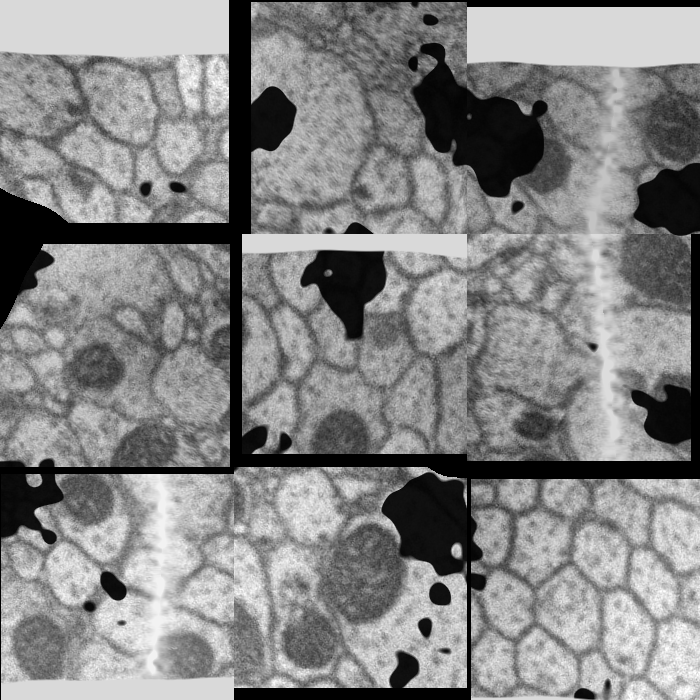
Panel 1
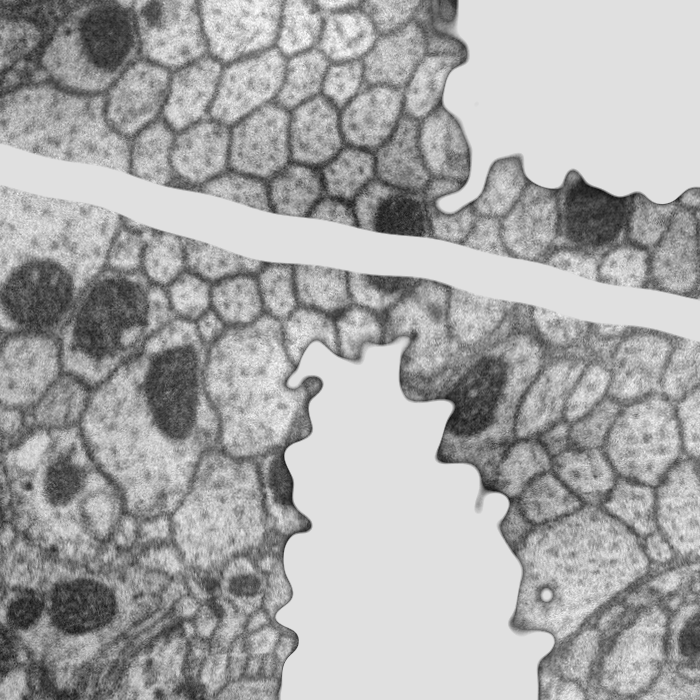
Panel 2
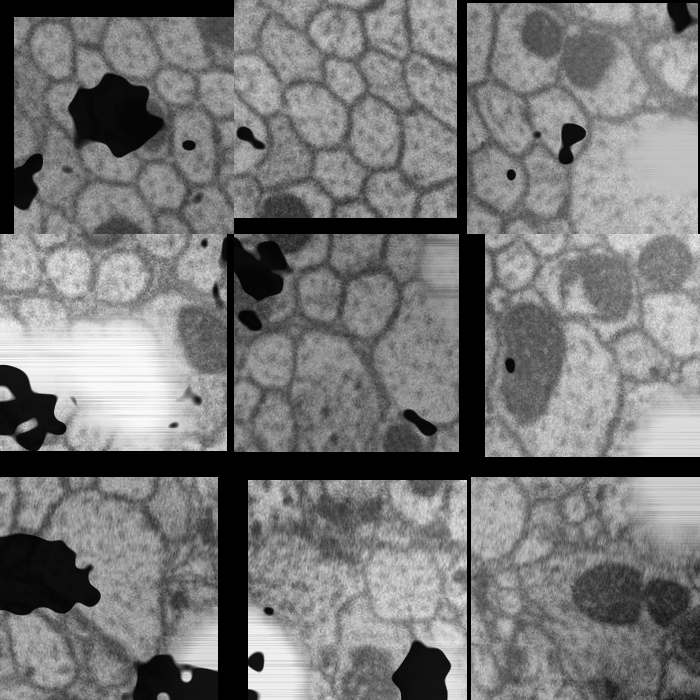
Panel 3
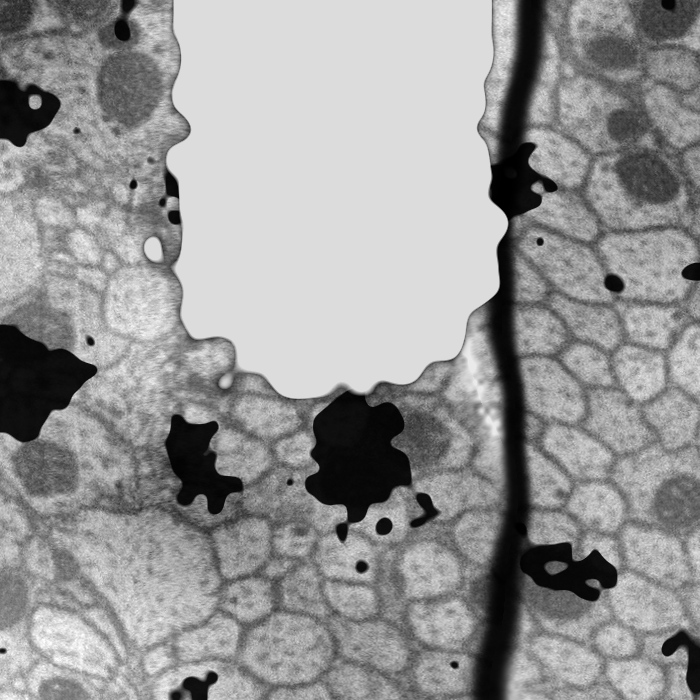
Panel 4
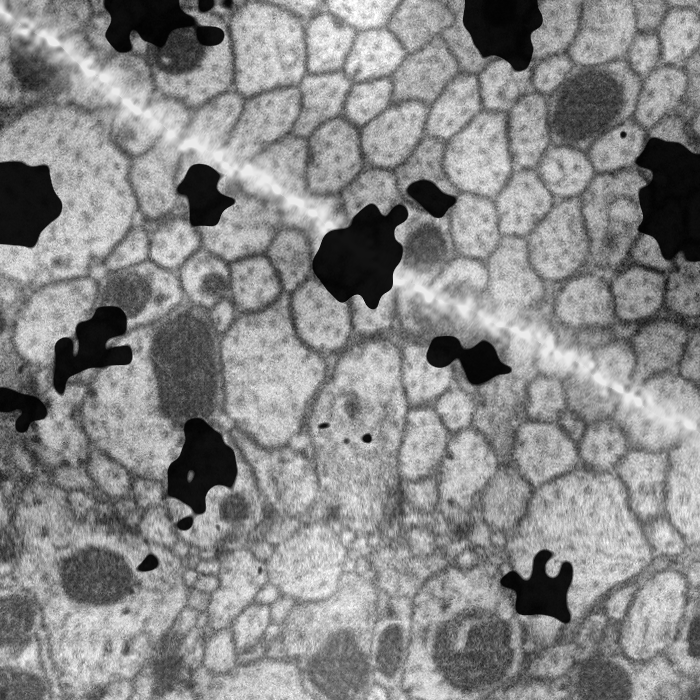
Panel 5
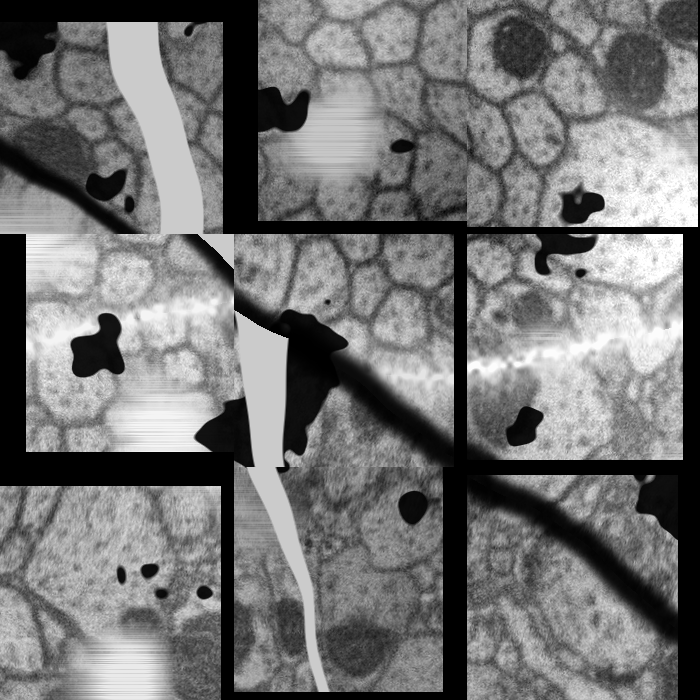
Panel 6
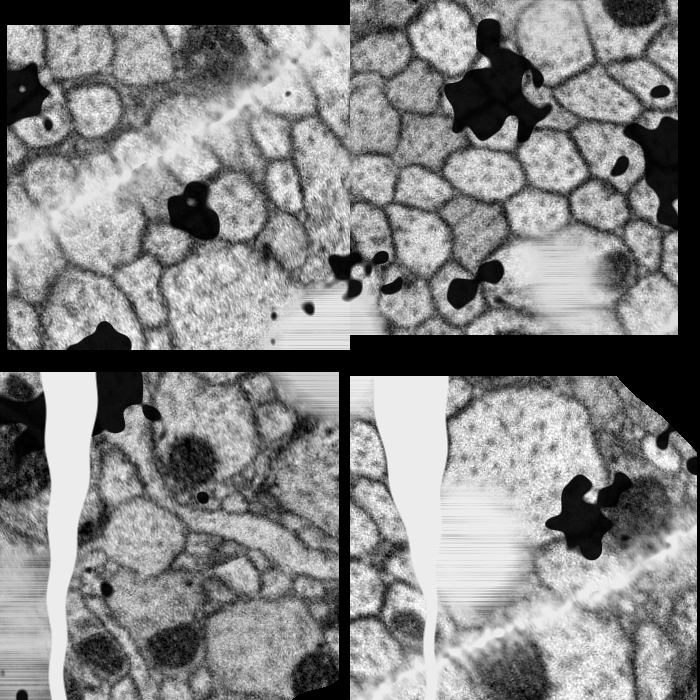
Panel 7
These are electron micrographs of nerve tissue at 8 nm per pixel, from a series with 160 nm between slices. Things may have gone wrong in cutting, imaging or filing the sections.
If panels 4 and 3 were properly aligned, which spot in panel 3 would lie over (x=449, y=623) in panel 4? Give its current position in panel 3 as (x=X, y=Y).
(x=66, y=265)

